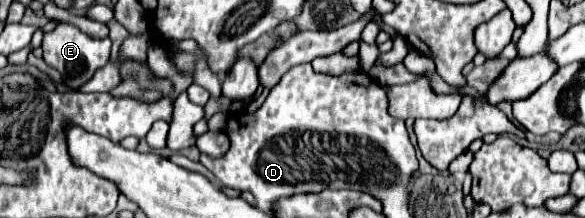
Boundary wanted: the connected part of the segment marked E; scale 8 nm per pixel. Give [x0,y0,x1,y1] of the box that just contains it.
[42,23,110,89]

